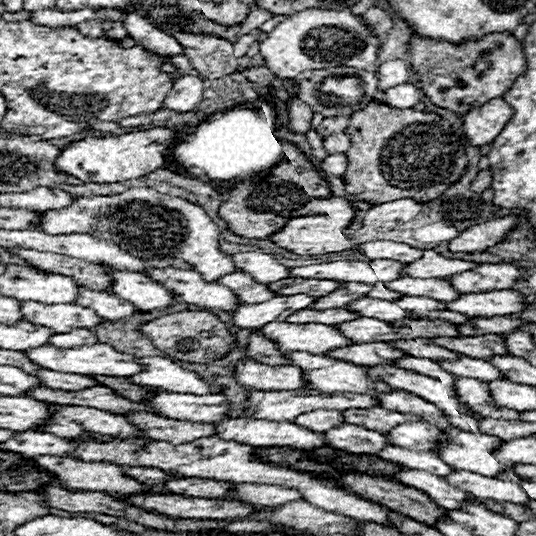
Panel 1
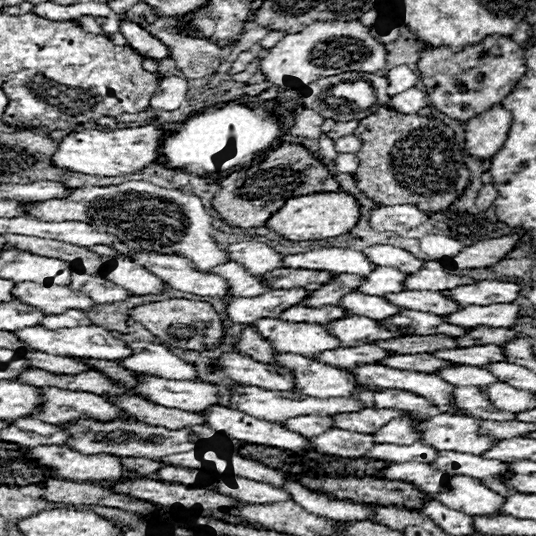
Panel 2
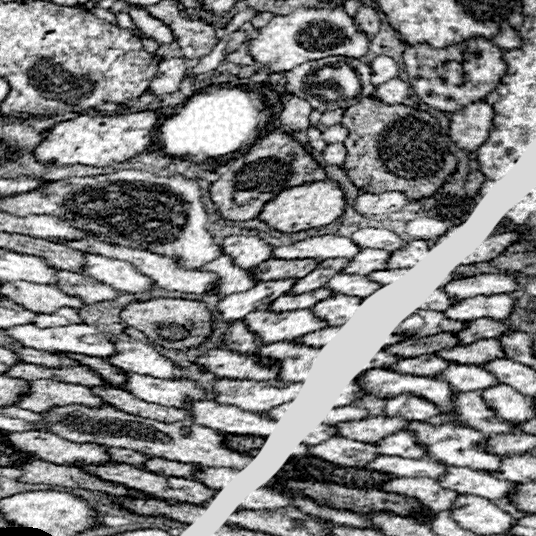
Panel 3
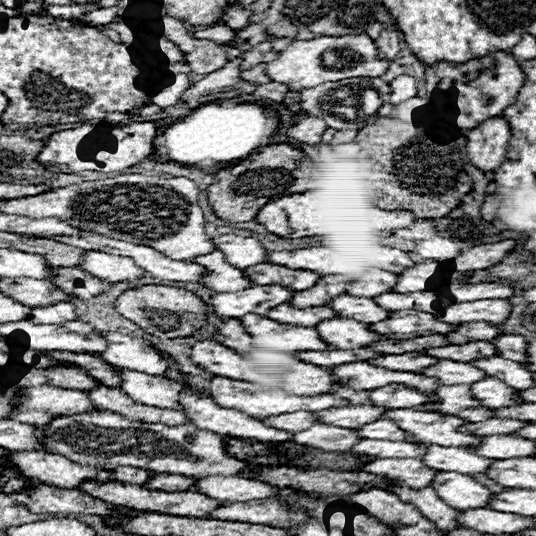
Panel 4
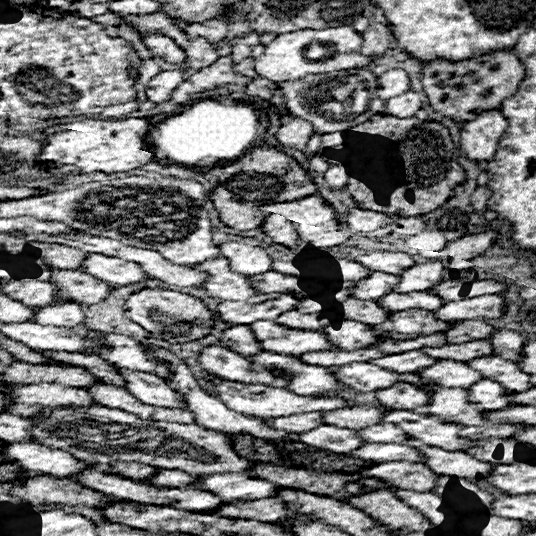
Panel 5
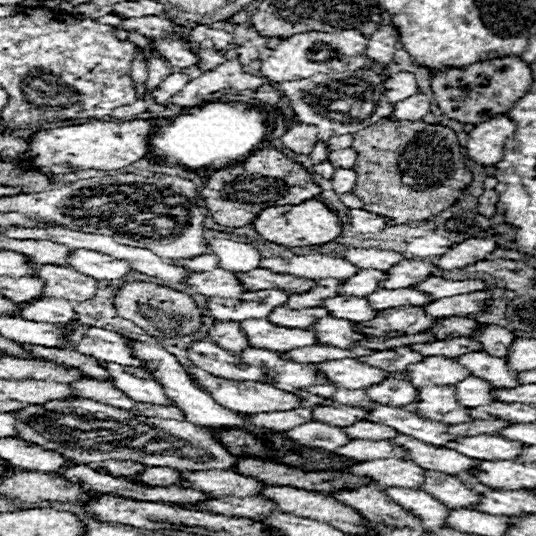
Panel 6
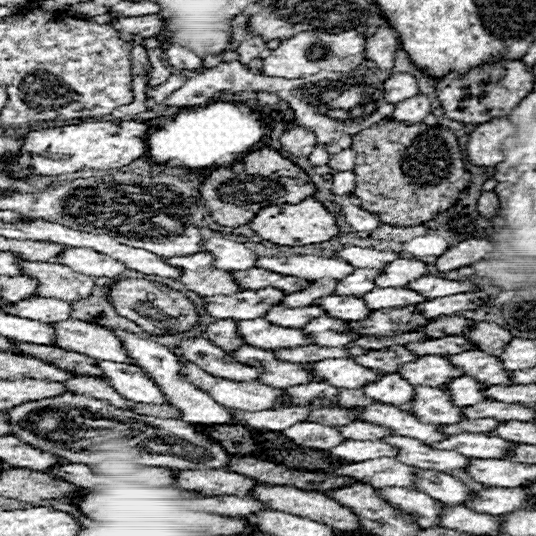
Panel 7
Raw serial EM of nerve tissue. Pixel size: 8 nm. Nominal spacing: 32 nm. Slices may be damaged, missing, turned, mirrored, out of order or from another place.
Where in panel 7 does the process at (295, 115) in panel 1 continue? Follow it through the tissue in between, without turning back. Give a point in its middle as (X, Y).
(300, 142)

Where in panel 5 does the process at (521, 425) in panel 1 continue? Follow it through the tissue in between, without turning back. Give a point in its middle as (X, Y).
(493, 430)

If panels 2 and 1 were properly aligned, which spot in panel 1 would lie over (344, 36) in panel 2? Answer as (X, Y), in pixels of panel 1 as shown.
(333, 26)

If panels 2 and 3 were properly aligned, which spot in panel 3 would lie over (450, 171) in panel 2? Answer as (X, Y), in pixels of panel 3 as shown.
(437, 157)

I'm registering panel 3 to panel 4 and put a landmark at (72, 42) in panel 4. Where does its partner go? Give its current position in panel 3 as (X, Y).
(77, 27)

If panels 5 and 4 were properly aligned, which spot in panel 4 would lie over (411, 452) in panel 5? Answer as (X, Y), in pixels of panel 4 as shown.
(403, 448)

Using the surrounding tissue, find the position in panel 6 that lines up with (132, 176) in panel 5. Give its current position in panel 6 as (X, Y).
(125, 174)

